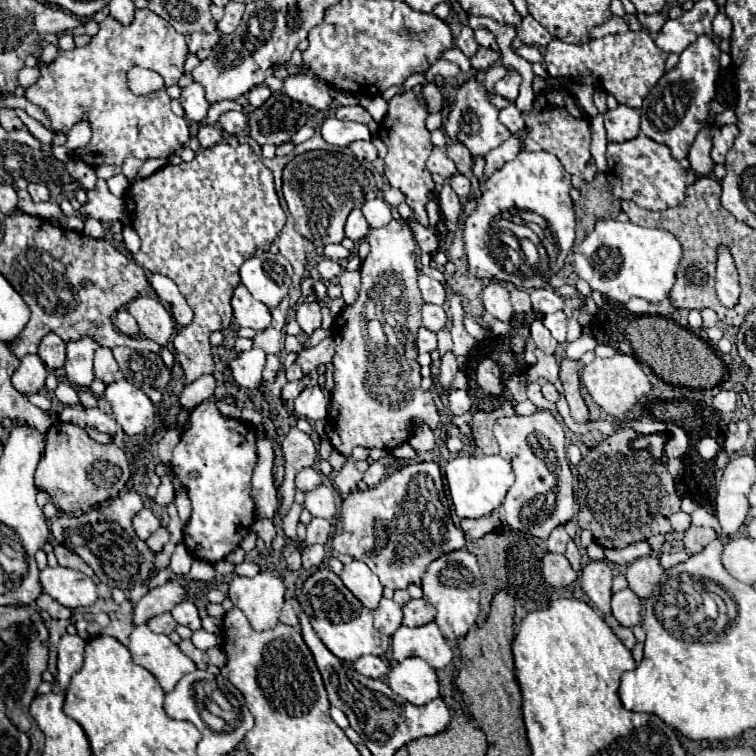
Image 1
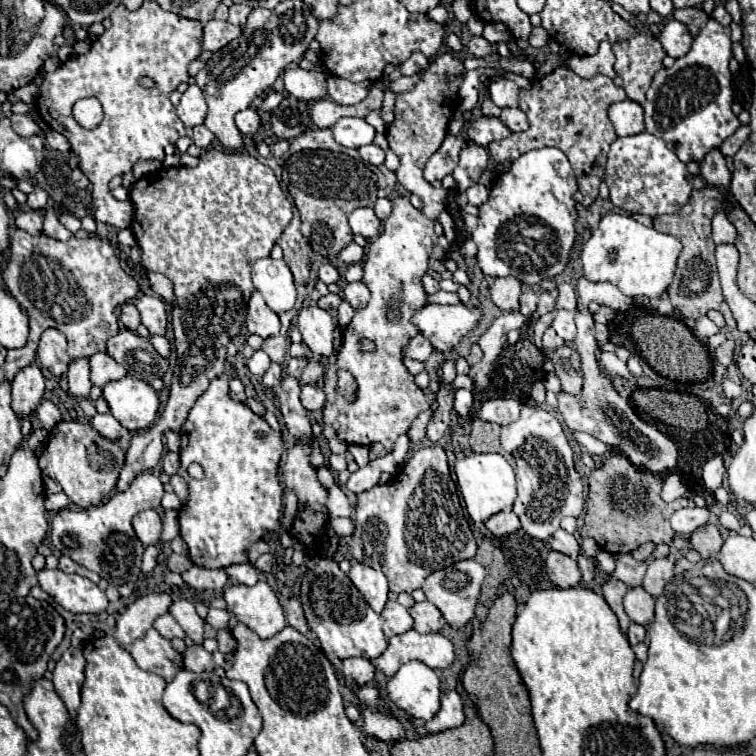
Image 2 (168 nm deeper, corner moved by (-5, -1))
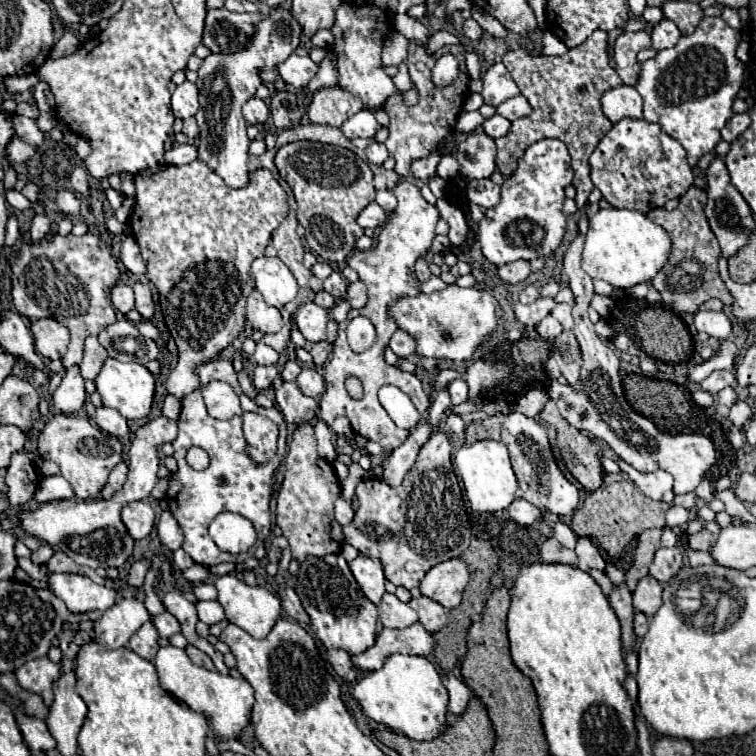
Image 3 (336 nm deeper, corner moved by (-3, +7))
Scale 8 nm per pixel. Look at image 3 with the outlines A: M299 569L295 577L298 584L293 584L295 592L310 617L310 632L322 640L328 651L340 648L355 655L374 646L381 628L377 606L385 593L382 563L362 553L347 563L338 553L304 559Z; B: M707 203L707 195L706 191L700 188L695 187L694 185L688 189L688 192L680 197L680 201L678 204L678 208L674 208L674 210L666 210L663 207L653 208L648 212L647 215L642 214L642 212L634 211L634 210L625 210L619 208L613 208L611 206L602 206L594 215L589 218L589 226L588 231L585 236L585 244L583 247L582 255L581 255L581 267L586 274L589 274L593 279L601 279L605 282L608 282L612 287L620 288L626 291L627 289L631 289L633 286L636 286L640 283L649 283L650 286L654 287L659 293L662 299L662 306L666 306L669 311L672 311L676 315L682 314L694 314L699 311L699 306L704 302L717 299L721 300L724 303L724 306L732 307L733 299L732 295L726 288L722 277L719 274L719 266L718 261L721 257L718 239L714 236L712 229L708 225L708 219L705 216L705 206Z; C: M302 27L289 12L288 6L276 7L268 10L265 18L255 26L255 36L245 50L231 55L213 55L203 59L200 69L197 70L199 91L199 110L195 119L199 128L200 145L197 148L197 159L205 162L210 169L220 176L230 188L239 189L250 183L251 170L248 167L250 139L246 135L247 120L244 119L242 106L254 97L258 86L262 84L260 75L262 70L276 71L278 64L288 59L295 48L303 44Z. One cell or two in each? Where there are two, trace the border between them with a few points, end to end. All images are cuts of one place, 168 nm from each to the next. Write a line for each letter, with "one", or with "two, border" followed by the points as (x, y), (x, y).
A: two, border (349, 563), (349, 569), (357, 586), (376, 607)
B: two, border (647, 215), (671, 239), (668, 257), (651, 278), (650, 283)
C: one

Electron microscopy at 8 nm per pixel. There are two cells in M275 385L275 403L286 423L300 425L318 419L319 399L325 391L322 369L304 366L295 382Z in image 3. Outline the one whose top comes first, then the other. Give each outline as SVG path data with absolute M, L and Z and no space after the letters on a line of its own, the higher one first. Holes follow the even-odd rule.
M304 366L303 370L298 374L295 384L300 388L302 394L319 401L321 395L325 391L325 381L322 369L316 369L315 366Z
M284 381L275 385L275 403L286 423L300 425L318 419L319 401L302 394L295 382Z

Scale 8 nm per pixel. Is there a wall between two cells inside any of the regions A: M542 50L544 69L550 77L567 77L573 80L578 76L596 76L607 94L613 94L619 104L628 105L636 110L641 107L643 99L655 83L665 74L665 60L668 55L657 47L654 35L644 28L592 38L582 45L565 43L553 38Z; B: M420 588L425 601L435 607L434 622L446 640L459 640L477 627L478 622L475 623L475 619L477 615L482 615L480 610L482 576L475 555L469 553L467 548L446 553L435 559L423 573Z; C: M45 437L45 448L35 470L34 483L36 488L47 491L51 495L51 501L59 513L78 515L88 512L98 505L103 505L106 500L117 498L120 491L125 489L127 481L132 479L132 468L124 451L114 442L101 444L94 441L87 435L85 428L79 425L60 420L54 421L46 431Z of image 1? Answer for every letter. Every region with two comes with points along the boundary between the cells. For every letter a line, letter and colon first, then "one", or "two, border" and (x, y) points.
A: one
B: one
C: one

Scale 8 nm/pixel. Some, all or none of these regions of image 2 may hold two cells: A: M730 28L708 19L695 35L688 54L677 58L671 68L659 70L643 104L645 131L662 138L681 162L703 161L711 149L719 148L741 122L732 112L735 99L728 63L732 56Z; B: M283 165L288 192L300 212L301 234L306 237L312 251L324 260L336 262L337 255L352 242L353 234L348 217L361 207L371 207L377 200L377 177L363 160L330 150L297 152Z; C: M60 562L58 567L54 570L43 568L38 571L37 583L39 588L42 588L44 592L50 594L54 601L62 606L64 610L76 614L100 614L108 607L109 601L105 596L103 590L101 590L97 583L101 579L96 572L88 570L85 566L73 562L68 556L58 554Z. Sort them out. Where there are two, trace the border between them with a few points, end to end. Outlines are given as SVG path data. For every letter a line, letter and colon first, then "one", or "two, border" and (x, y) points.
A: one
B: one
C: two, border (57, 568), (66, 572), (84, 575), (96, 583)

